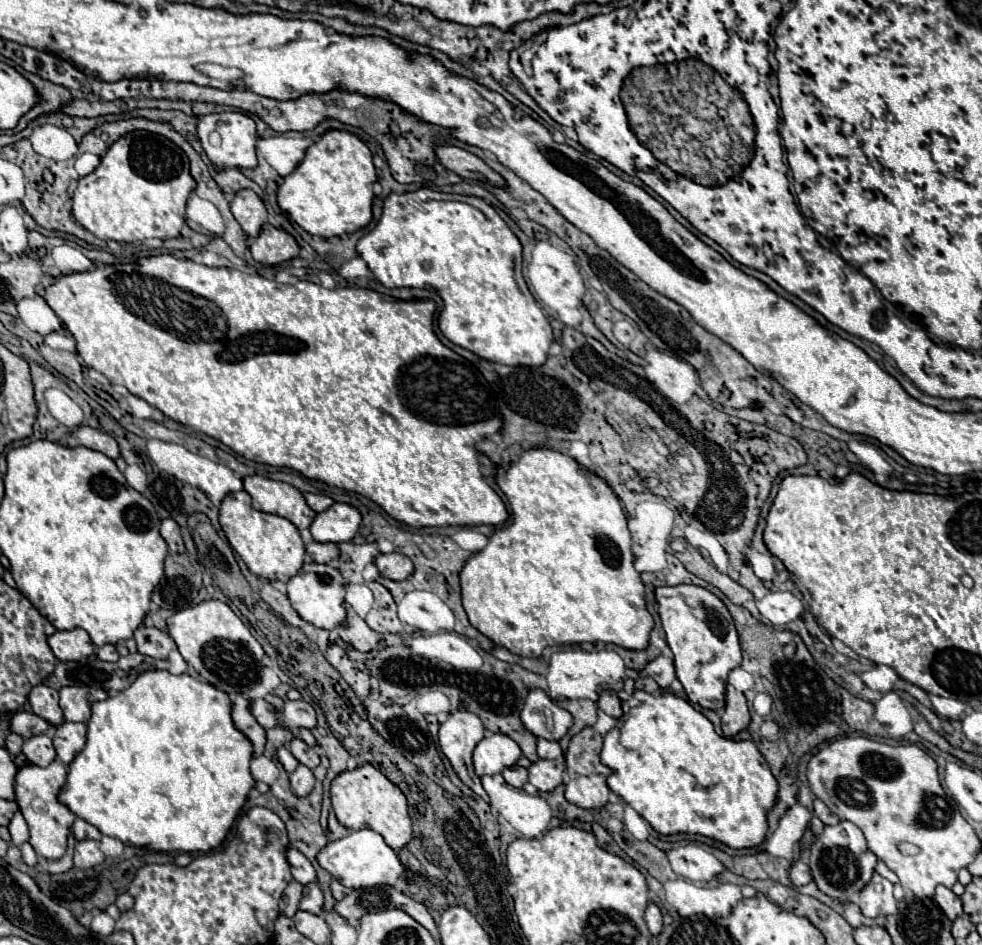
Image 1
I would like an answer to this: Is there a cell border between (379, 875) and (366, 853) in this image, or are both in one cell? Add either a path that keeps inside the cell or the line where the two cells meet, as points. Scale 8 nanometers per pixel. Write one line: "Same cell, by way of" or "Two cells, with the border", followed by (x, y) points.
Same cell, by way of (375, 865)

